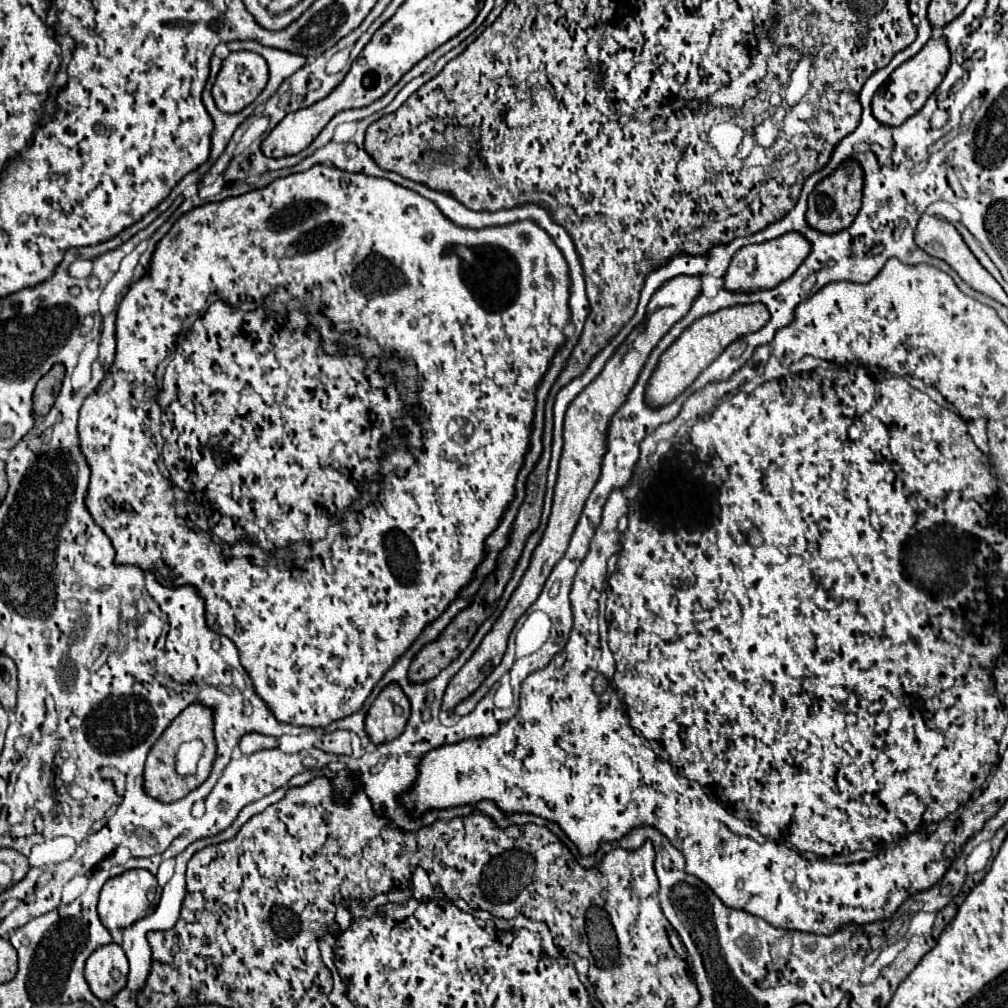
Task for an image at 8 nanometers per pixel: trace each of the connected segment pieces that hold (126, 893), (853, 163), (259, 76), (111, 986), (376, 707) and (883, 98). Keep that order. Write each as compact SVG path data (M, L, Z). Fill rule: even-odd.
M128 869L122 875L108 879L104 883L104 887L100 891L100 899L98 899L98 915L100 915L102 925L110 931L124 929L124 927L132 925L134 921L152 913L152 907L150 907L148 897L146 897L150 887L158 887L158 881L148 869Z
M846 159L840 163L836 171L832 171L828 177L824 177L814 191L808 197L808 213L806 219L810 227L822 231L822 233L838 233L852 225L854 217L860 211L862 203L862 187L864 187L864 171L862 165L856 159Z
M231 52L211 90L216 107L226 113L242 111L260 95L268 78L268 65L258 53Z
M118 943L98 947L88 959L84 977L100 1001L110 1001L126 985L128 959Z
M386 685L366 715L366 733L372 743L396 739L410 717L410 701L400 685Z
M944 37L930 39L920 53L904 61L894 73L888 77L888 81L876 91L874 101L872 101L872 113L874 117L884 123L884 125L902 125L908 117L912 117L916 111L922 109L926 99L936 91L936 87L942 83L946 71L950 65L950 53L948 53L948 43Z

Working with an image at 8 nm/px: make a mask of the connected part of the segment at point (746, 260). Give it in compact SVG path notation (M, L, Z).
M790 231L784 233L776 239L764 241L764 243L754 243L742 247L730 261L730 267L724 275L724 287L728 291L760 291L760 289L772 289L780 281L786 281L798 267L800 263L808 257L810 253L810 243L806 237L800 237L800 233Z

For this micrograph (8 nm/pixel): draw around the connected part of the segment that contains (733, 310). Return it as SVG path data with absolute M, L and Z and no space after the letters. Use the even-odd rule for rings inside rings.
M752 303L752 305L726 307L726 309L720 309L716 313L696 319L660 355L660 361L658 361L656 369L652 371L652 377L648 379L648 385L644 389L644 401L648 401L648 405L652 405L654 409L672 403L688 385L692 385L692 381L700 375L700 371L704 371L732 341L758 331L760 327L764 327L768 323L768 317L770 317L770 313L764 303Z

